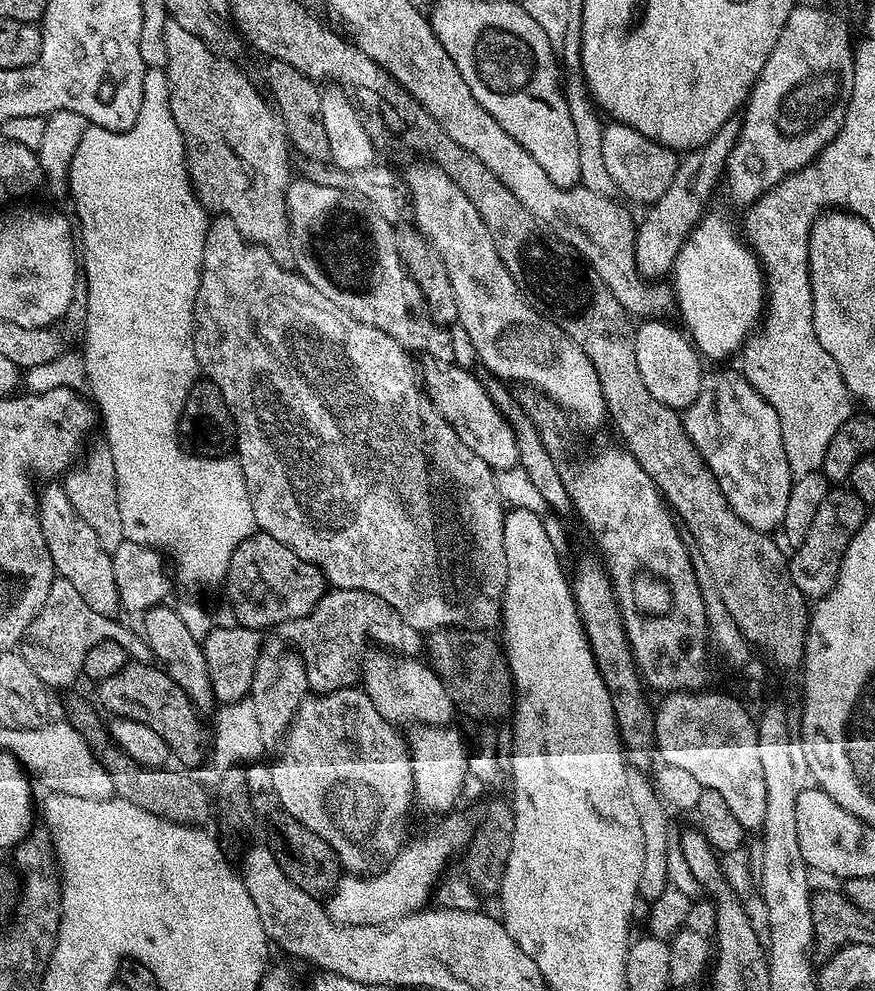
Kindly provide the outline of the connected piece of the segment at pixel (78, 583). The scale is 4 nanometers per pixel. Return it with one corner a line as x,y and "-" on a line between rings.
50,482
44,493
38,496
38,511
42,534
46,538
47,550
55,573
63,580
70,582
70,586
82,597
82,602
95,610
98,614
115,615
120,608
117,583
114,580
111,553
104,551
101,540
94,529
78,512
66,494
65,487
58,482

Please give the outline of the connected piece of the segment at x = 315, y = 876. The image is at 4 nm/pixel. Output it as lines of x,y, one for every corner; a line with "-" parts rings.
283,810
273,812
267,817
266,824
268,824
266,843
271,848
274,858
278,858
278,866
282,866
282,874
286,874
290,882
294,882
297,888
306,890
306,894
312,897
331,896
341,880
342,869
334,850
330,850
330,842
322,842
322,838
318,838
314,830
306,830
306,826
298,822
298,818

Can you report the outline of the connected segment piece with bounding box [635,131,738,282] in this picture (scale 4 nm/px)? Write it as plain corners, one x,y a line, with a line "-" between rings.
714,134
703,148
685,153
675,171
670,189
662,194
648,209
648,214
639,221
635,236
635,264
643,279
657,281
673,271
676,258
689,234
706,214
707,206
716,186
719,187
730,154
736,146
737,136

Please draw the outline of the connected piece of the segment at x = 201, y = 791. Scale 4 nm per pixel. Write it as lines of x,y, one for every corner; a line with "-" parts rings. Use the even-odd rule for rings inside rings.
76,700
68,708
67,719
84,736
86,743
95,749
97,759
109,772
113,779
115,795
126,802
134,802
134,806
142,806
142,810
150,810
150,814
158,814
175,824
189,826
207,825
208,815
213,815
214,800
208,797
208,792
195,780
195,775
184,770
171,772
168,766
144,767
128,757
123,749
110,742
109,729
105,721
100,721
101,713
91,708
84,700
-
188,775
188,776
187,776

